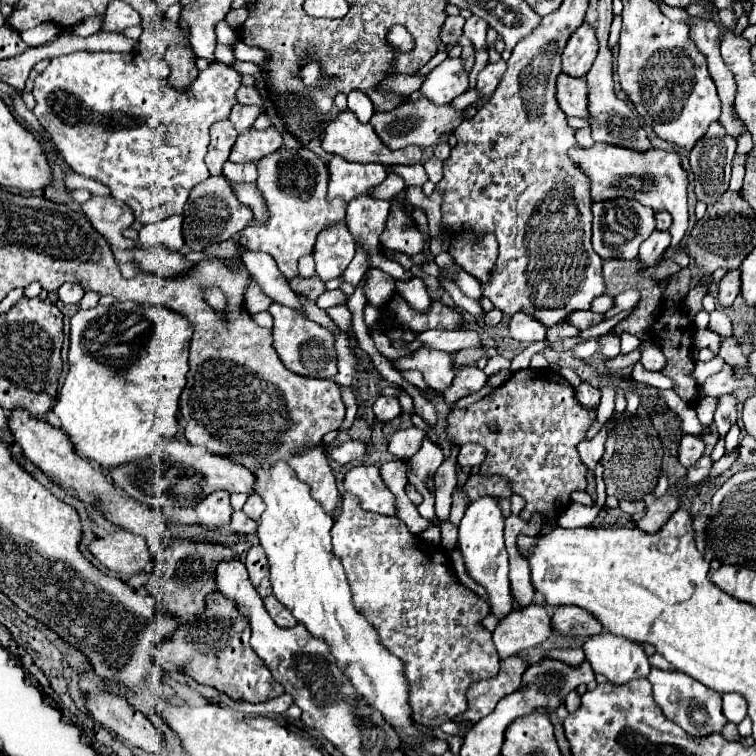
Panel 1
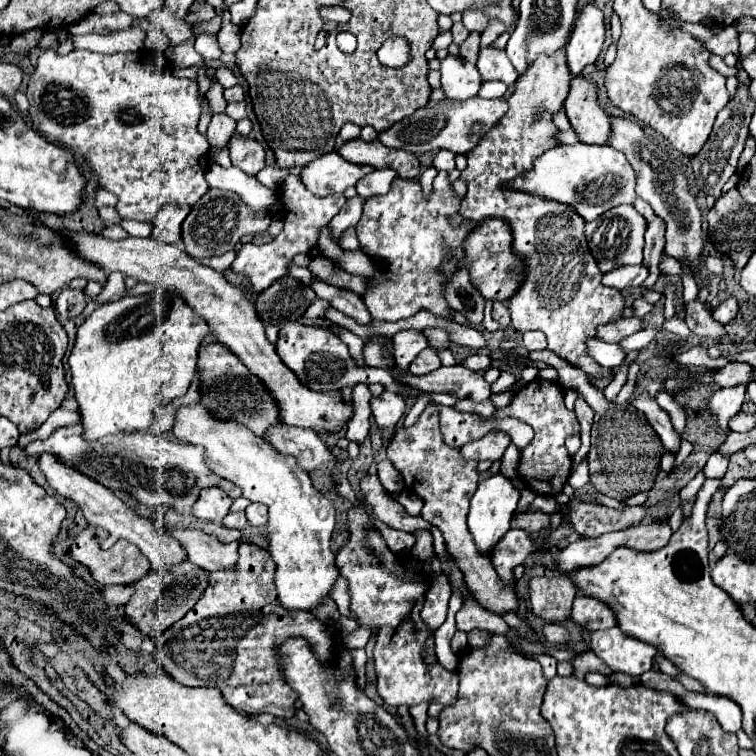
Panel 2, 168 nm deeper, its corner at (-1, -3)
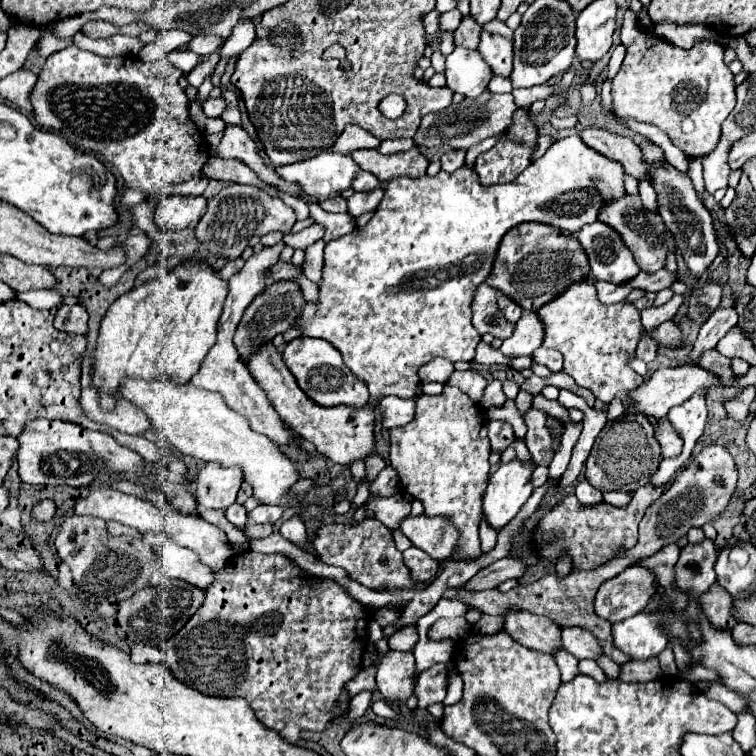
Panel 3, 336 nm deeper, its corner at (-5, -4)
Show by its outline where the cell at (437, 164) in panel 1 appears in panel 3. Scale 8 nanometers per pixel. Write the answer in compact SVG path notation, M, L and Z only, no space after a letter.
M573 134L573 136L567 136L563 140L557 140L547 152L543 158L535 160L533 164L529 164L525 168L525 172L521 176L517 176L513 182L509 184L493 184L493 186L483 186L479 182L479 176L475 172L473 166L461 166L459 170L455 170L453 174L447 174L447 172L439 172L437 176L423 176L423 178L393 178L387 188L385 188L385 198L381 200L381 204L377 206L373 218L359 230L355 228L351 234L347 236L341 236L337 240L331 240L327 242L325 246L325 264L323 264L323 272L321 272L321 280L319 280L319 296L315 302L305 302L305 306L301 308L301 312L297 314L297 320L295 320L295 326L301 330L301 336L309 336L309 338L321 338L321 340L327 340L331 342L343 356L343 362L345 366L351 370L351 374L355 378L359 378L361 382L367 384L369 388L369 402L375 404L387 396L399 396L399 398L413 398L415 396L415 388L419 384L419 368L425 366L427 362L431 362L433 358L437 356L443 356L443 358L449 358L453 362L457 360L467 360L471 362L473 356L475 356L475 346L479 344L481 340L481 334L473 328L471 324L471 302L475 298L475 290L477 286L485 284L489 274L491 274L491 268L493 268L493 262L495 262L495 256L497 256L497 248L501 244L501 238L515 226L523 224L523 222L543 222L543 224L551 224L551 226L557 226L561 230L567 230L567 232L577 232L583 224L591 224L597 220L597 212L601 210L601 204L605 204L605 200L615 200L617 196L625 196L625 188L623 188L623 168L621 164L601 156L599 152L593 152L589 146L583 144L583 140Z

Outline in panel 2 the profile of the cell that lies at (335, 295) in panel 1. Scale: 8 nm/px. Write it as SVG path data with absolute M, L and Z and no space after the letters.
M316 298L305 312L305 316L309 319L315 319L315 317L323 315L330 306L327 301Z

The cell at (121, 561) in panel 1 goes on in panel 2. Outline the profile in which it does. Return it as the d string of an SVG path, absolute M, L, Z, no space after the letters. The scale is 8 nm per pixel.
M89 525L85 531L81 531L77 535L77 539L71 545L71 557L75 561L87 565L97 583L103 583L103 585L133 585L135 581L139 581L143 575L149 573L149 561L145 559L145 555L141 555L139 547L121 539L111 549L105 551L105 549L101 549L101 541L105 537L107 537L107 531Z

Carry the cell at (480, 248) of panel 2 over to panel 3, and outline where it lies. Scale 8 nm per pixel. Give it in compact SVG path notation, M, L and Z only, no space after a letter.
M519 224L505 234L505 240L501 240L493 276L489 276L487 284L507 296L513 296L513 300L517 300L523 310L533 312L561 296L569 286L585 282L587 276L587 252L579 240L573 238L573 234L565 234L563 230L549 224Z

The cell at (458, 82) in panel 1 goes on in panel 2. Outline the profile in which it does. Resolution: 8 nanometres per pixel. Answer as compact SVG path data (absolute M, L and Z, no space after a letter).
M447 55L441 61L441 89L449 101L475 97L481 87L481 75L475 65L459 55Z

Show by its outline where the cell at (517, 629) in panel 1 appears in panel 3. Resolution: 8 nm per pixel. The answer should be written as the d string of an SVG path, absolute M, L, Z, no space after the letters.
M563 628L563 646L579 660L597 660L603 654L599 640L585 628Z

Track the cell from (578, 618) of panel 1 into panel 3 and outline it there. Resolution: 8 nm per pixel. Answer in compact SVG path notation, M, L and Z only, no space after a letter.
M631 566L625 572L621 572L619 576L615 576L613 580L607 580L605 584L601 584L601 588L595 596L595 612L603 620L609 620L611 624L615 624L615 622L621 622L621 620L645 610L655 592L657 592L655 572L645 566Z

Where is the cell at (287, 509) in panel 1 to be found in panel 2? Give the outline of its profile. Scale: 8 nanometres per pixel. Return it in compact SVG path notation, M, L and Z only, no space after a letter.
M201 405L177 411L173 435L179 441L205 447L205 463L217 475L233 481L243 489L243 497L269 507L267 541L269 553L277 565L275 585L279 603L289 611L313 611L323 599L331 597L339 571L331 551L331 535L335 527L335 507L301 471L293 457L281 455L269 443L253 435L237 423L217 421Z

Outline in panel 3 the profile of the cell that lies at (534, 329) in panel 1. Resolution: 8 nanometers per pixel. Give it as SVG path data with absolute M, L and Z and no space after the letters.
M537 348L537 352L533 354L533 360L547 366L551 372L561 372L563 370L563 354L557 352L557 350L551 350L551 348Z

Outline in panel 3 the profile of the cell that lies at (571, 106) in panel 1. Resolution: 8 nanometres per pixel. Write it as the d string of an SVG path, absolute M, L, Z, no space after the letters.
M597 128L581 130L579 136L589 148L597 150L599 154L603 154L611 160L617 160L619 164L623 164L625 174L629 174L637 180L651 178L649 166L645 164L641 152L639 152L639 146L631 138L623 138L623 136L617 136L609 130L597 130Z

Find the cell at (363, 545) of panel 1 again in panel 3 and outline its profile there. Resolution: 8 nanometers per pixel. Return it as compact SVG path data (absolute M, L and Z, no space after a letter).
M393 652L379 656L373 654L373 664L377 664L377 690L389 702L405 702L413 694L413 672L415 658L413 652Z

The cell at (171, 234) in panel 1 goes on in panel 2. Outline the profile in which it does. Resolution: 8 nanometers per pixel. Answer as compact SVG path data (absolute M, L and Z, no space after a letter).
M167 205L161 207L157 219L152 221L151 237L159 239L161 243L179 243L181 241L181 223L189 215L189 207L181 205Z

